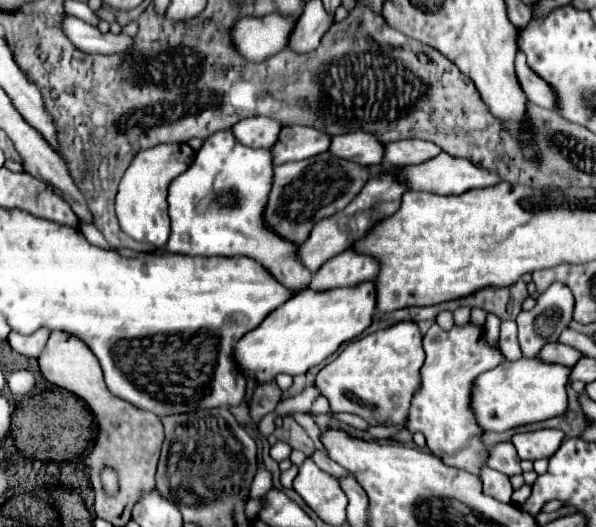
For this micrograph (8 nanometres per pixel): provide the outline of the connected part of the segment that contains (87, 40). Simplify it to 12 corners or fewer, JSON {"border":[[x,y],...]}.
{"border":[[76,16],[62,18],[62,32],[76,48],[124,52],[130,36],[102,34]]}

